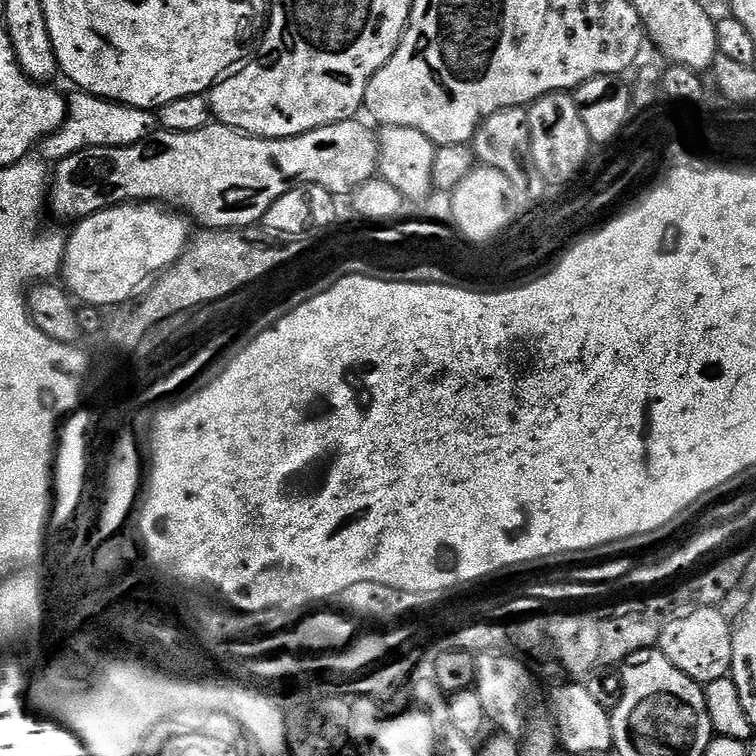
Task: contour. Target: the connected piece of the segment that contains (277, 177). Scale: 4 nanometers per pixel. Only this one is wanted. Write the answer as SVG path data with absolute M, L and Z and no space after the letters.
M353 118L343 120L337 124L330 126L322 126L310 130L306 134L298 134L290 138L278 138L277 140L267 140L261 136L248 136L244 132L237 132L235 128L226 126L225 124L211 123L206 125L202 130L190 130L189 132L166 132L163 130L153 131L147 140L131 144L130 146L118 146L117 148L87 148L78 154L68 156L66 159L59 161L55 165L54 171L50 176L50 208L53 208L58 215L64 220L75 221L77 218L92 216L95 212L101 212L107 208L112 208L116 204L131 204L133 202L159 202L164 206L171 206L173 209L179 210L181 213L187 214L197 225L203 226L208 230L219 230L221 228L246 228L251 229L252 224L259 225L263 221L266 210L270 210L270 206L274 206L274 202L278 202L278 198L282 198L282 194L286 194L292 188L299 188L306 184L314 186L322 186L333 196L337 198L347 197L349 194L361 188L367 180L373 179L377 175L378 165L380 163L380 141L375 131L371 132L364 124L359 124L359 119Z

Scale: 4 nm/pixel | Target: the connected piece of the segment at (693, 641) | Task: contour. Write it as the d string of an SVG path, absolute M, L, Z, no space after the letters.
M692 608L683 616L669 619L660 635L659 649L682 670L691 680L701 686L707 686L732 671L732 634L733 625L723 616L720 608Z

